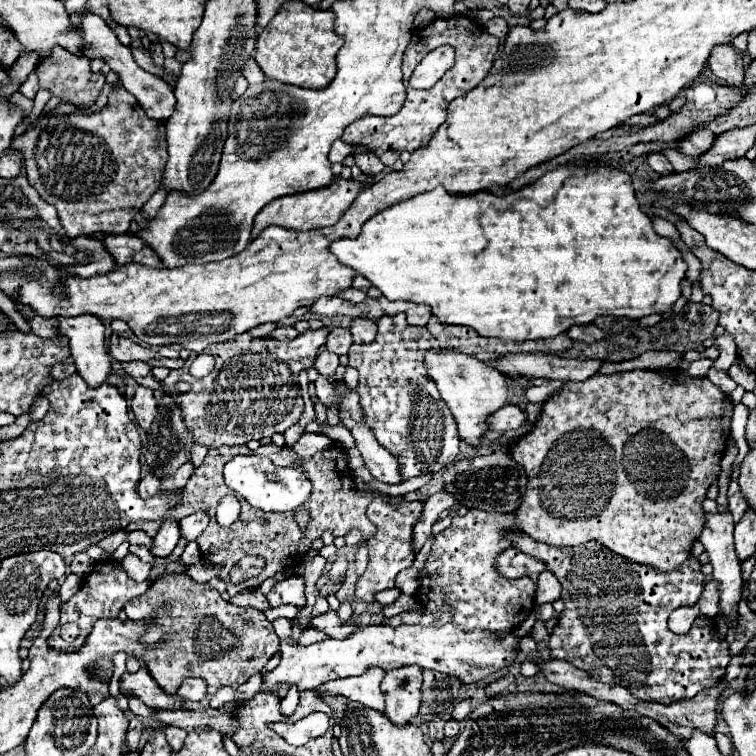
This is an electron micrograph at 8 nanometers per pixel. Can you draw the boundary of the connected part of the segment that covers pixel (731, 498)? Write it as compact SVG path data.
M732 481L730 487L728 487L728 509L730 509L736 523L742 519L742 515L748 509L746 501L742 501L742 493L738 493L738 483L736 481Z

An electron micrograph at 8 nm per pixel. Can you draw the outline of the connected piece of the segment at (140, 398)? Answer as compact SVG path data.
M136 387L136 393L132 397L132 411L136 415L138 425L148 433L150 425L156 417L156 399L152 395L152 389L148 387Z

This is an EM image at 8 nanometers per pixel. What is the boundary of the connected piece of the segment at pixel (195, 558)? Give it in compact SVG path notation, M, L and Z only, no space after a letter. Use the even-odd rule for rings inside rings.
M194 541L194 543L190 543L190 545L186 545L186 549L184 549L184 553L182 553L182 557L180 557L180 561L184 563L184 565L192 565L192 563L198 563L200 561L200 553L198 553L198 543Z

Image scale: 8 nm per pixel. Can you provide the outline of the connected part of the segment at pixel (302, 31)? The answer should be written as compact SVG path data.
M288 1L258 35L254 59L268 79L322 89L336 77L336 53L344 45L342 35L334 31L334 21L336 17L332 11L314 9L300 1Z

